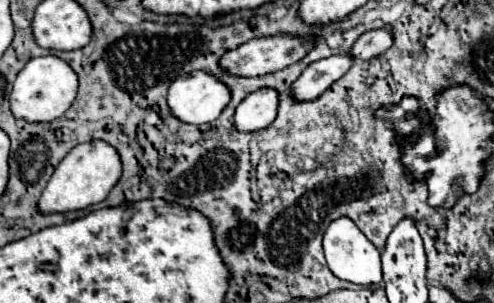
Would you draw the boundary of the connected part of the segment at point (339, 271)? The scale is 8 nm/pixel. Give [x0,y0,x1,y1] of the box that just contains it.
[323,216,383,286]

